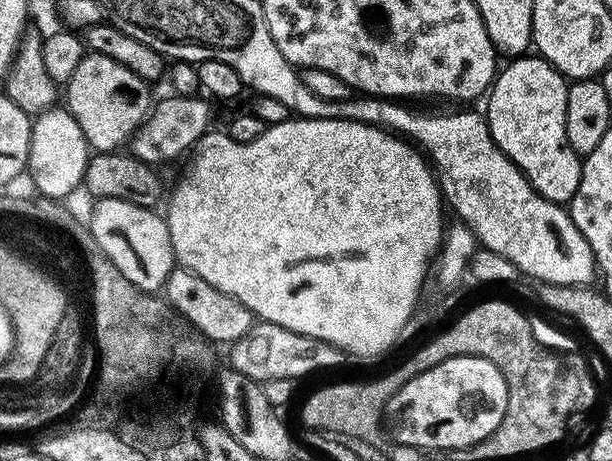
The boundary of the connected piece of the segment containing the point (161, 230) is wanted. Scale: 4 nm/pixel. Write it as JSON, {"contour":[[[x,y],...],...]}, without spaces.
{"contour":[[[100,198],[93,205],[94,211],[88,218],[88,225],[96,243],[107,253],[108,259],[116,264],[119,272],[136,288],[147,292],[161,291],[170,273],[176,269],[165,217],[153,209],[137,206],[128,200]]]}

